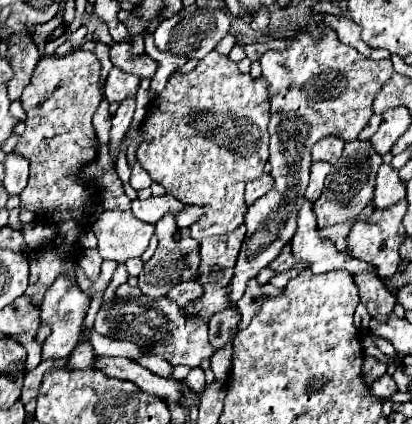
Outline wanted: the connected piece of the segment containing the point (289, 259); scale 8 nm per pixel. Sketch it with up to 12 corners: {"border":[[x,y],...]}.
{"border":[[286,245],[282,255],[272,261],[270,269],[282,273],[294,265],[292,245]]}

